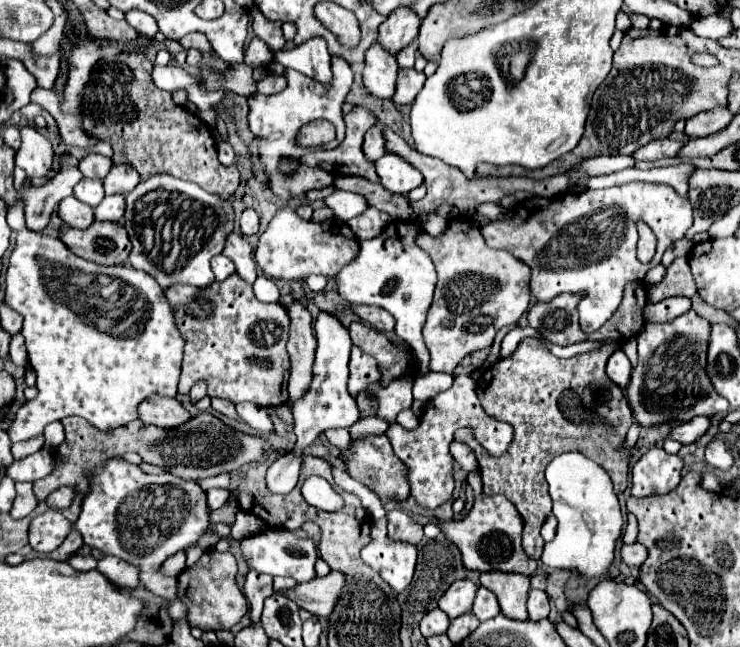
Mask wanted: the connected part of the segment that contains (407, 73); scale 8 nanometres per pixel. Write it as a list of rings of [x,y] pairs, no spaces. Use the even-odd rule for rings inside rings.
[[[399,69],[397,75],[397,91],[393,95],[393,103],[397,107],[401,105],[411,105],[415,99],[415,93],[421,91],[423,83],[425,83],[425,75],[415,71],[415,69]]]

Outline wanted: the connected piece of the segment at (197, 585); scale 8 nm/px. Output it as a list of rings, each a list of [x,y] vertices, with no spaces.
[[[209,549],[193,567],[185,569],[177,577],[177,597],[187,603],[187,621],[191,627],[197,627],[201,631],[219,631],[231,629],[241,621],[241,617],[247,613],[247,599],[237,587],[235,575],[237,561],[229,551],[217,553]]]

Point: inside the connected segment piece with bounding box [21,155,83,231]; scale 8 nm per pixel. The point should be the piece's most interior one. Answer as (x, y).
(39, 201)

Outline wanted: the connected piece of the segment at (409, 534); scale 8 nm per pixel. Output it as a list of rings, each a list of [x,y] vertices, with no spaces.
[[[401,509],[389,511],[389,539],[393,541],[403,541],[403,543],[411,543],[417,545],[423,537],[423,527],[417,525],[407,513],[403,513]]]

